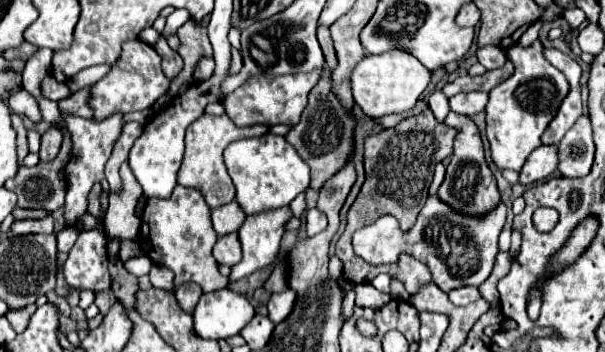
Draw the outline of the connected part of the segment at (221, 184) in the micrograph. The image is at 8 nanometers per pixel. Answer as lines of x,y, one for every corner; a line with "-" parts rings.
202,115
198,117
188,129
186,129
186,153
182,167
178,171
178,183
184,187
194,187
202,191
206,203
210,209
226,205
234,199
234,183
226,171
226,165
222,161
222,151
226,149
228,143
234,139
244,139
244,137
260,137
268,133
268,125
248,125
248,127
236,127
228,115

